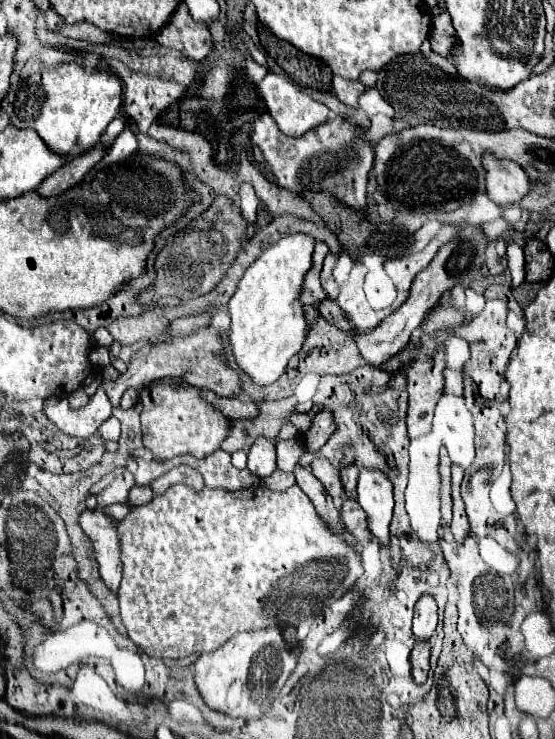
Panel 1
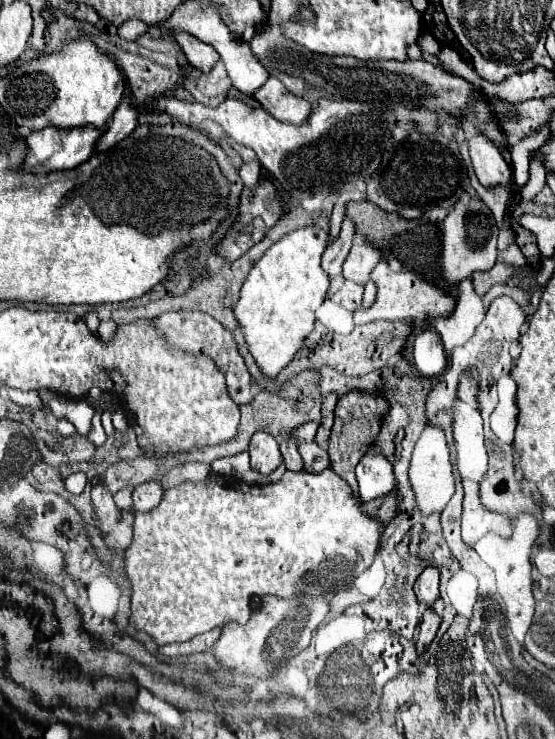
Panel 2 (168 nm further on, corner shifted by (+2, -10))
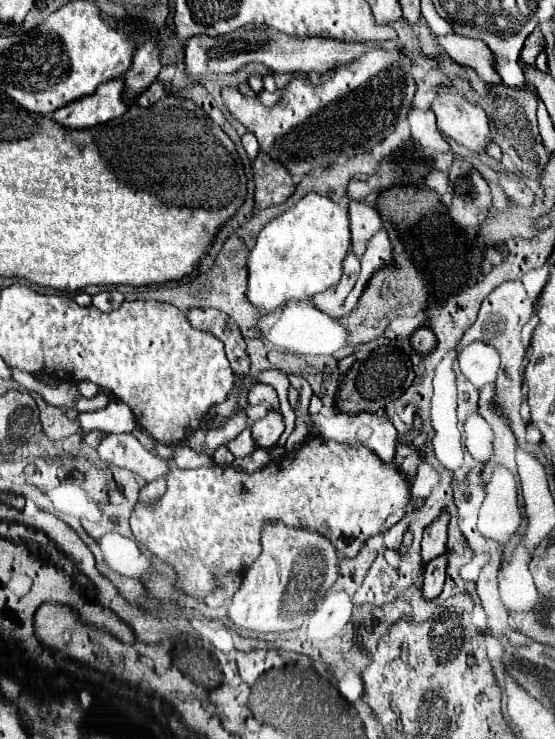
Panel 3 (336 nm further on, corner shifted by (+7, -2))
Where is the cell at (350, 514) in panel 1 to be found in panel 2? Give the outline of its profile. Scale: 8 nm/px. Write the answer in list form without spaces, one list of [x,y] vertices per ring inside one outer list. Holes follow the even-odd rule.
[[[392,490],[390,494],[380,496],[378,500],[372,500],[370,504],[366,502],[364,510],[366,510],[366,512],[370,512],[370,514],[380,516],[380,520],[382,520],[384,524],[388,524],[388,522],[392,520],[392,516],[396,514],[396,510],[398,510],[398,492],[396,492],[396,490]]]

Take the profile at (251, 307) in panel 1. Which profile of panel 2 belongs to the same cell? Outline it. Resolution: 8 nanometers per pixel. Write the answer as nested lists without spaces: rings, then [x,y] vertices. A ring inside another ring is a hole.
[[[318,224],[288,232],[264,252],[244,280],[234,312],[252,356],[270,378],[294,358],[296,350],[302,348],[304,338],[314,328],[314,310],[324,302],[330,286],[330,276],[320,266],[320,256],[328,244],[330,232]]]

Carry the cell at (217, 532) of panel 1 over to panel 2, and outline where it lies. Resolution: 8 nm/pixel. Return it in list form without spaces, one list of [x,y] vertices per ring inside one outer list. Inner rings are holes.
[[[326,468],[318,474],[310,474],[306,470],[300,472],[286,472],[280,482],[258,486],[258,484],[246,484],[242,480],[234,480],[230,476],[210,474],[204,482],[184,482],[178,488],[170,488],[162,502],[152,508],[150,512],[136,512],[134,514],[134,538],[132,544],[126,550],[126,574],[132,582],[132,620],[138,630],[146,630],[160,646],[170,642],[186,642],[194,638],[196,634],[204,634],[212,630],[218,624],[228,622],[248,622],[250,618],[250,600],[252,596],[262,594],[276,594],[276,596],[294,596],[298,592],[308,594],[320,594],[328,590],[338,590],[350,582],[354,582],[374,560],[374,554],[378,552],[380,540],[382,540],[384,524],[362,510],[362,500],[354,496],[352,488],[346,484],[344,478],[340,478],[332,468]]]

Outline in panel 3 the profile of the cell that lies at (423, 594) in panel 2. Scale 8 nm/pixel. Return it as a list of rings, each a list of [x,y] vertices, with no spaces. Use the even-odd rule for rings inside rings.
[[[443,512],[439,516],[439,520],[431,522],[427,528],[425,528],[425,534],[423,534],[423,540],[421,540],[421,560],[423,560],[423,566],[429,564],[431,560],[435,560],[437,556],[441,556],[447,548],[447,520],[449,516]]]

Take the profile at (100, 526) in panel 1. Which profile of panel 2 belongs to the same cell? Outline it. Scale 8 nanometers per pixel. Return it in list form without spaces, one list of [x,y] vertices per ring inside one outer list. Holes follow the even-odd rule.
[[[98,482],[92,488],[92,500],[94,500],[96,516],[100,520],[100,528],[106,536],[108,546],[126,550],[132,542],[134,518],[130,518],[128,512],[120,512],[116,508],[116,504],[112,502],[112,494],[106,490],[104,482]]]

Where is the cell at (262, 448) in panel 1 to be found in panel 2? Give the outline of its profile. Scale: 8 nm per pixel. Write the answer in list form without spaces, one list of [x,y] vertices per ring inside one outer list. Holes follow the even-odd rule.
[[[256,432],[250,440],[250,464],[254,470],[262,472],[262,474],[270,474],[272,470],[276,470],[282,462],[282,454],[278,448],[278,442],[272,434],[268,432]]]

